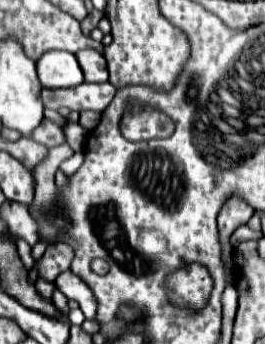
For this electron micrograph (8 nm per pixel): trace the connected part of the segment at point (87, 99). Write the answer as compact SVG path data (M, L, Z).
M110 82L104 84L80 84L76 88L60 88L60 90L42 90L42 102L44 108L50 110L60 110L60 108L70 108L70 110L94 110L94 112L104 112L108 104L112 102L116 94L116 88Z

